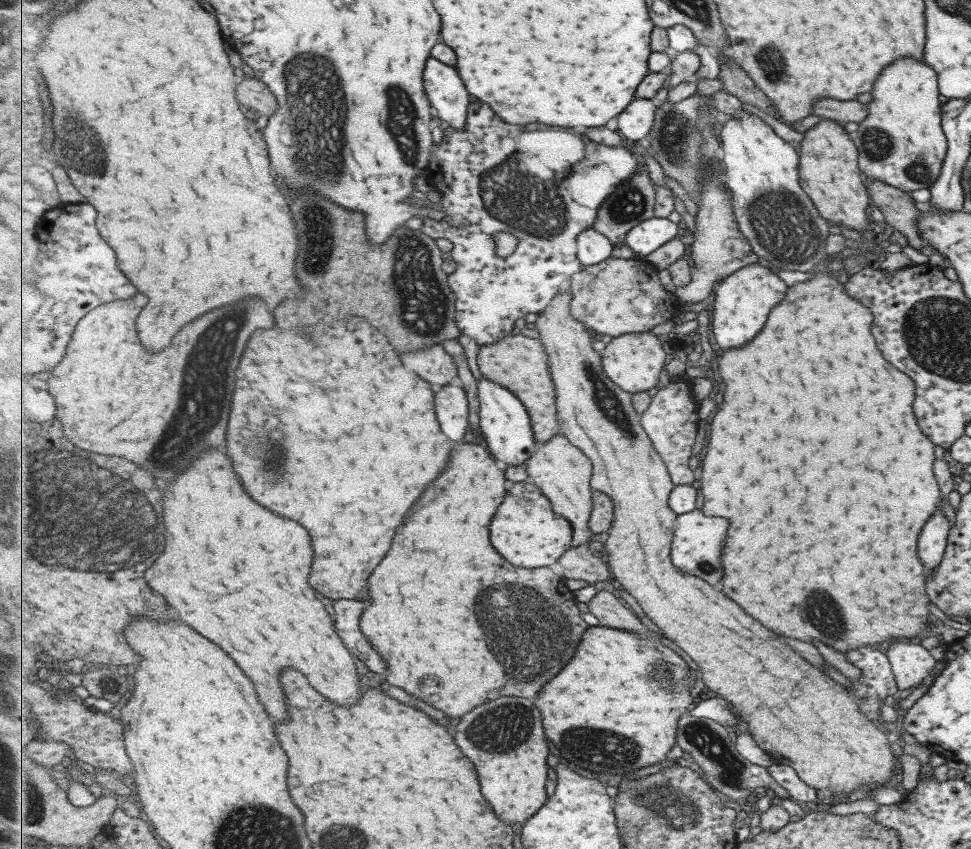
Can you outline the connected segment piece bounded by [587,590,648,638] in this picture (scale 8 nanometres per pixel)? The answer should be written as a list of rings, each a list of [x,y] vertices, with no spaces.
[[[607,590],[596,593],[587,603],[590,612],[606,627],[627,629],[647,638],[647,627],[637,618],[630,607]]]

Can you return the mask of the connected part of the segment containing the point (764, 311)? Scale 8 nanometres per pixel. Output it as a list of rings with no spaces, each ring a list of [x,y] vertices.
[[[759,263],[750,264],[728,276],[717,286],[715,301],[710,308],[712,332],[720,349],[739,348],[753,340],[769,320],[771,310],[779,304],[785,292],[785,284],[779,280],[776,270]]]

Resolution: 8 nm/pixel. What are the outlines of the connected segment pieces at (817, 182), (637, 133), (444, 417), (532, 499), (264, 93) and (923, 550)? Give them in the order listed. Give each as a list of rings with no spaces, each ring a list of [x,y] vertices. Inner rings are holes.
[[[822,119],[803,133],[797,146],[798,176],[807,196],[815,200],[814,207],[823,212],[823,219],[861,232],[871,221],[867,209],[871,202],[867,189],[859,178],[857,149],[843,125],[831,119]]]
[[[652,99],[635,100],[623,116],[619,116],[619,126],[617,129],[627,142],[646,138],[653,128],[657,104]]]
[[[457,381],[435,390],[443,432],[447,432],[451,440],[463,440],[465,434],[470,438],[470,404],[467,392]]]
[[[517,482],[508,492],[511,496],[507,496],[491,524],[491,540],[495,540],[495,548],[499,548],[499,552],[503,552],[515,566],[541,568],[555,564],[573,546],[571,521],[559,516],[549,498],[531,482]]]
[[[241,76],[244,78],[240,78],[238,83],[239,102],[258,114],[262,113],[268,118],[273,116],[280,106],[274,92],[256,77]]]
[[[937,508],[933,516],[923,524],[923,530],[917,538],[917,556],[925,568],[931,572],[942,557],[949,526],[943,512]]]

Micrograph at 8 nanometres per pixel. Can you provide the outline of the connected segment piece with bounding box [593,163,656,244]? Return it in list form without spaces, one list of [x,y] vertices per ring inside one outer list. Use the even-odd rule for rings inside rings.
[[[639,163],[637,172],[629,180],[619,184],[615,192],[602,204],[593,228],[602,232],[613,244],[625,243],[632,228],[655,217],[655,207],[656,185],[649,176],[649,170]]]

